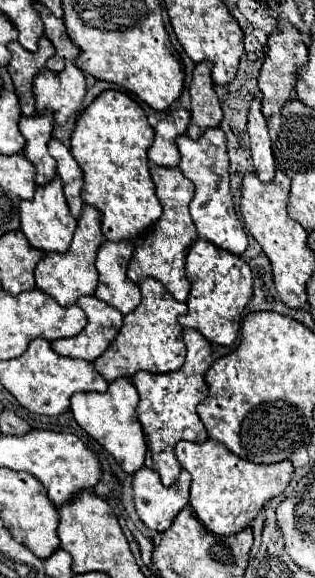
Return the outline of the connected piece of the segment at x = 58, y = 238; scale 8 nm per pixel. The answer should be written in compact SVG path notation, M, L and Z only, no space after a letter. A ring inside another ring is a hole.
M56 176L52 184L38 186L34 192L34 198L30 202L20 202L20 222L22 222L22 232L28 238L32 246L36 246L42 252L68 252L74 230L76 230L76 220L72 218L64 192L62 192L62 180Z

